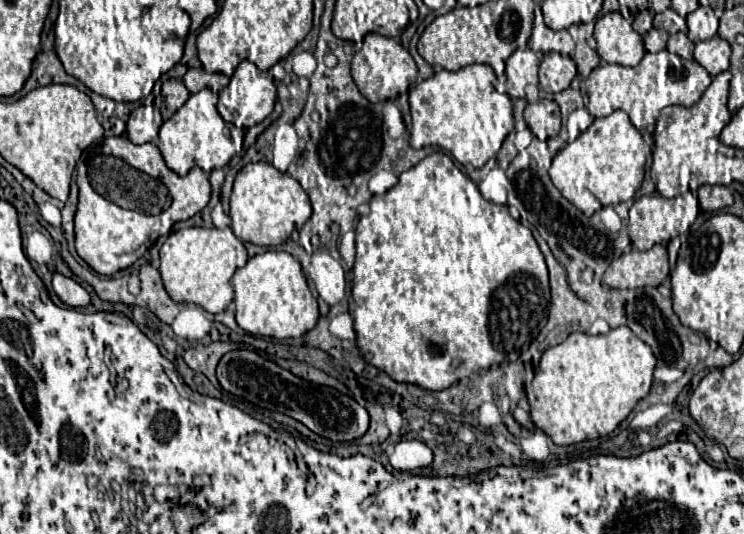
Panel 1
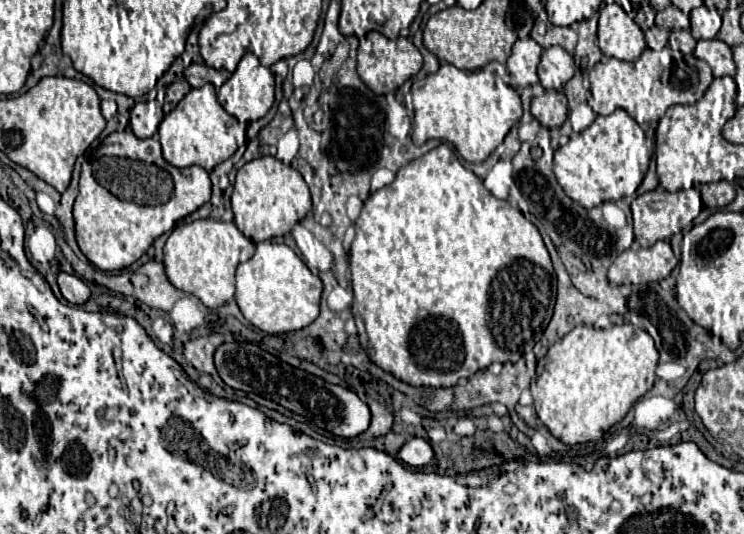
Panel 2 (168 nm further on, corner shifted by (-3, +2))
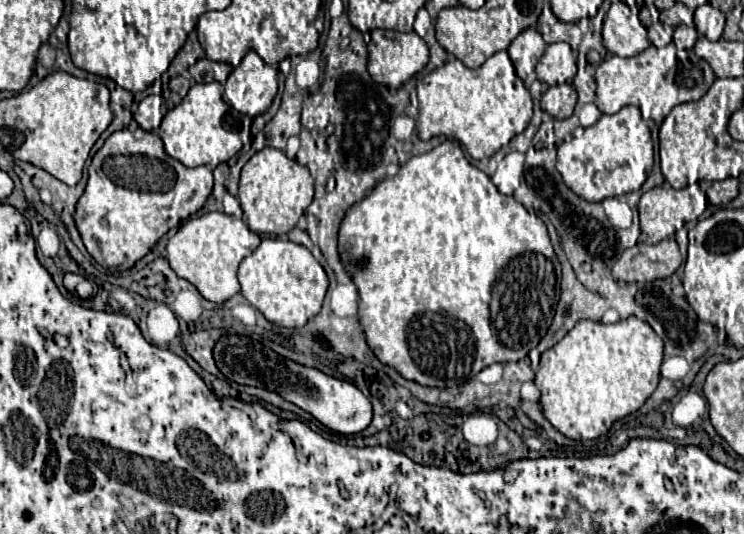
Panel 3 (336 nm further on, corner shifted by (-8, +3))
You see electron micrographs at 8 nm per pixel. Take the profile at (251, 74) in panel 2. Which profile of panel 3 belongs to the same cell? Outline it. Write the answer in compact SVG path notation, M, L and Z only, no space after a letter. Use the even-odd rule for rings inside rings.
M250 51L228 75L224 99L236 111L258 117L272 105L278 91L278 71L266 65L258 53Z

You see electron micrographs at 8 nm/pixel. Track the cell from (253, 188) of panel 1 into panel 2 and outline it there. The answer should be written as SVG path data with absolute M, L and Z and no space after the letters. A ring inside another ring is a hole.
M263 156L239 168L231 196L237 228L253 242L273 240L289 234L297 222L311 210L311 196L303 176L273 156Z

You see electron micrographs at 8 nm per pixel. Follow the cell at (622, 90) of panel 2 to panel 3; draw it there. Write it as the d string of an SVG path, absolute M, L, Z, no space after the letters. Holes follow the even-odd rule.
M674 43L666 45L666 47L648 47L644 53L636 55L636 57L628 57L628 59L622 59L618 55L608 54L602 65L598 65L598 69L595 71L595 81L598 85L596 89L596 107L602 111L602 113L618 113L622 107L626 105L636 105L640 111L642 111L642 117L644 117L644 123L647 125L647 121L654 121L654 123L662 123L664 117L670 113L672 107L680 105L680 103L686 103L686 101L698 101L708 89L710 85L714 83L716 75L714 71L710 69L710 65L706 61L698 58L693 51L677 51L674 47Z

